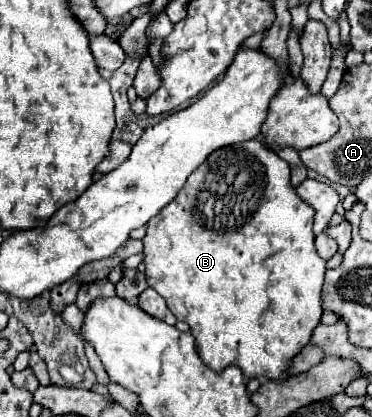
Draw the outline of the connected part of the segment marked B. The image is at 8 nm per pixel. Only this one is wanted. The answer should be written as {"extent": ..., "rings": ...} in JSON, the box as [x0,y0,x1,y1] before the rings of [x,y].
{"extent":[143,138,325,382],"rings":[[[257,138],[241,142],[241,144],[225,146],[225,148],[215,150],[213,154],[209,154],[207,162],[201,164],[187,178],[185,186],[181,188],[181,194],[177,194],[177,198],[173,198],[173,202],[169,202],[169,206],[165,206],[165,210],[159,210],[159,214],[149,220],[149,228],[147,228],[147,234],[143,238],[143,244],[145,244],[143,264],[145,264],[147,284],[157,294],[161,294],[165,298],[167,308],[175,314],[177,320],[183,320],[183,322],[189,324],[191,334],[195,336],[195,344],[197,344],[197,352],[199,352],[201,360],[215,372],[221,372],[227,366],[239,366],[247,380],[267,376],[269,380],[283,382],[283,380],[289,378],[287,370],[291,366],[291,360],[311,340],[311,334],[321,320],[321,314],[323,314],[321,286],[324,283],[325,260],[315,250],[315,236],[313,236],[313,230],[311,230],[315,210],[309,208],[309,204],[305,204],[297,196],[295,188],[291,186],[289,174],[291,174],[289,164],[285,160],[281,160],[265,144],[261,144],[261,140],[257,140]]]}

